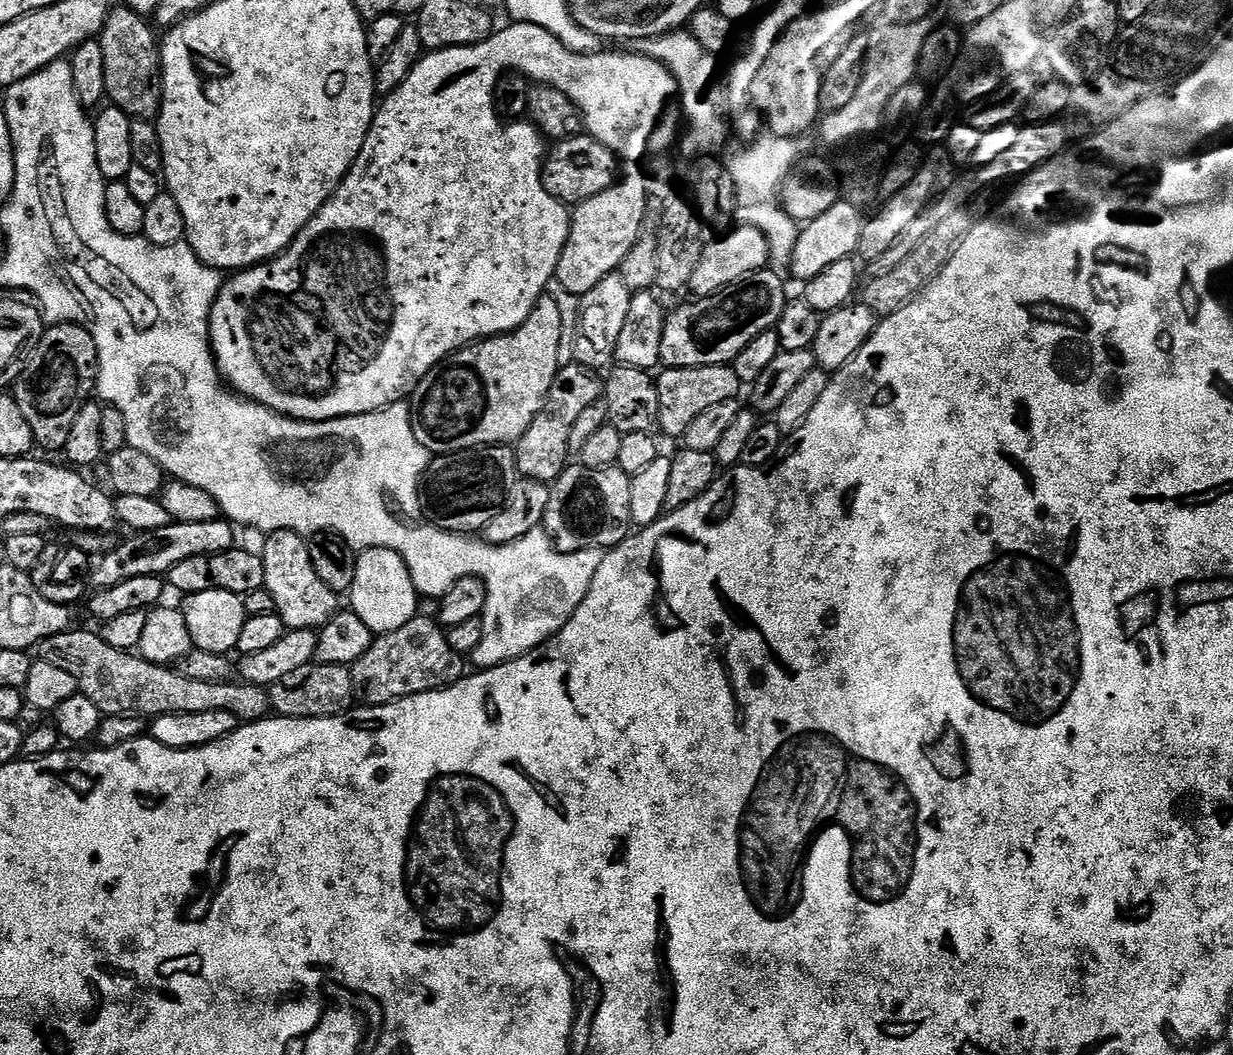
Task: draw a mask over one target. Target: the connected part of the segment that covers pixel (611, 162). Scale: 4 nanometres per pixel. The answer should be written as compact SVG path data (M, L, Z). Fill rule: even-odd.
M581 134L555 141L544 158L544 169L540 177L544 183L546 194L559 200L565 206L575 206L586 202L586 198L594 198L594 194L602 194L602 190L610 190L618 179L616 171L622 167L621 161L602 142L592 136Z

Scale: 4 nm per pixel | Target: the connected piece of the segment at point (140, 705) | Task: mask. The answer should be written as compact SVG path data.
M69 630L46 638L38 646L39 659L67 670L76 683L79 695L90 698L98 706L101 717L138 716L155 718L170 714L206 714L210 710L222 710L234 714L237 722L253 724L269 715L268 693L261 685L243 682L194 682L175 667L155 664L145 660L135 651L114 650L96 632Z

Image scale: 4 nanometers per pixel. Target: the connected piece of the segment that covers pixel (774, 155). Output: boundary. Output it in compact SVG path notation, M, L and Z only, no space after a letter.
M768 134L757 139L749 147L753 147L749 152L727 161L736 187L736 220L743 227L753 228L764 235L773 265L791 265L792 251L800 237L800 228L796 221L784 213L784 205L780 202L780 189L793 169L805 159L804 142L800 138L781 138Z

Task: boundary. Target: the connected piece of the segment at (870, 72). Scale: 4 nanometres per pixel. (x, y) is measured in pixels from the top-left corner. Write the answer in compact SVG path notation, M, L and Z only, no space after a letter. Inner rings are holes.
M930 15L909 24L884 22L881 23L881 28L867 33L868 53L858 91L843 110L829 112L819 121L820 140L826 147L843 149L847 140L856 140L859 136L870 135L871 132L879 133L883 129L884 111L890 98L894 98L894 93L902 90L902 86L917 79L922 46L926 38L930 38L930 34L938 27L936 19L935 15Z

